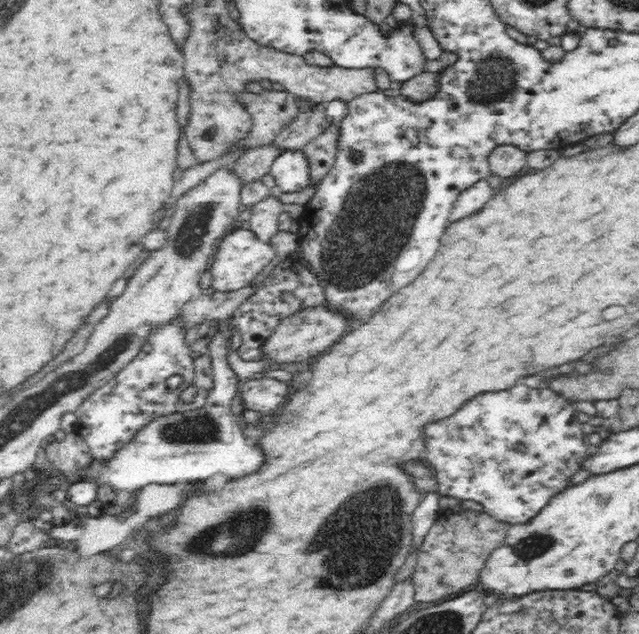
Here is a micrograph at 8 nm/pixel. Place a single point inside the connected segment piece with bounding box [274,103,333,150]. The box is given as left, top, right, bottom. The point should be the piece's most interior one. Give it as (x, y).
(310, 124)

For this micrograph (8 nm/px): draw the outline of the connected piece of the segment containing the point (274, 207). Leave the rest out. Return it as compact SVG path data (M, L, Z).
M274 193L268 198L252 206L249 223L251 231L265 244L272 246L274 238L278 236L279 214L282 212L282 203L280 203Z

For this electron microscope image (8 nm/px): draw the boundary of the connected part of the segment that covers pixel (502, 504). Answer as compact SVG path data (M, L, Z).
M516 384L514 388L504 390L504 392L484 392L484 394L474 396L472 400L465 402L464 406L460 406L456 410L456 414L420 426L420 434L423 436L424 442L424 450L421 456L430 466L437 468L437 472L439 472L440 490L438 490L438 494L440 496L450 496L450 498L458 498L458 500L478 502L478 504L484 506L484 512L493 518L512 526L522 525L539 516L540 512L543 512L544 508L547 508L554 496L559 496L560 492L568 491L572 487L574 474L590 458L591 451L586 446L586 435L582 431L582 424L577 419L577 412L569 402L566 402L563 398L560 400L557 394L554 394L551 390L544 390L544 388L542 390L536 390L535 388L528 390L526 386Z

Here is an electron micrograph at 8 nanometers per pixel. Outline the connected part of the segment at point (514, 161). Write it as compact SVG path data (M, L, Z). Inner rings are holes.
M499 144L489 156L490 172L501 178L513 179L528 165L528 154L514 144Z

